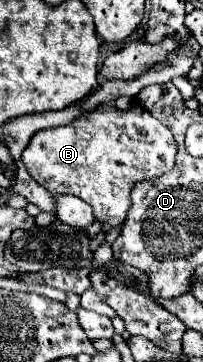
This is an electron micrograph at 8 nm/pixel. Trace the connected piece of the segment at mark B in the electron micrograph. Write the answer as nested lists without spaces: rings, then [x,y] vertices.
[[[139,104],[129,110],[101,106],[67,126],[39,130],[23,152],[29,174],[49,192],[73,194],[93,208],[99,222],[117,226],[131,206],[129,192],[139,180],[157,178],[175,166],[173,134]]]

